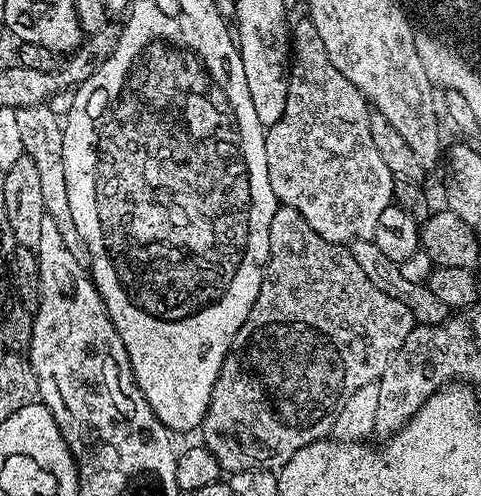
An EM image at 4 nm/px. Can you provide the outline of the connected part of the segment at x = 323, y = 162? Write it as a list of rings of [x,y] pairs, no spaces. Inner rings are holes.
[[[302,18],[293,24],[293,35],[289,40],[289,48],[293,55],[289,60],[289,75],[287,77],[287,97],[285,98],[285,114],[277,118],[275,124],[270,125],[265,132],[265,162],[269,166],[269,182],[275,191],[275,199],[280,205],[295,208],[309,222],[309,226],[321,238],[325,238],[334,244],[350,245],[353,240],[374,240],[375,231],[377,230],[377,218],[381,218],[381,210],[392,207],[393,197],[395,195],[396,178],[391,175],[388,166],[385,166],[384,159],[381,158],[380,151],[373,144],[373,137],[370,133],[370,116],[367,99],[360,94],[355,86],[333,66],[329,54],[326,53],[325,43],[321,40],[317,30],[307,18]]]

